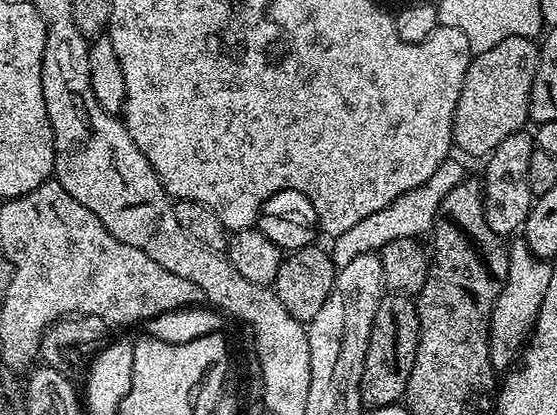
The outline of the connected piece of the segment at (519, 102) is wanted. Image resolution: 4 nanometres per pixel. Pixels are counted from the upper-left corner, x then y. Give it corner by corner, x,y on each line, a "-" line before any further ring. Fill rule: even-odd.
517,35
500,41
500,45
492,45
492,49
477,52
471,58
454,114
453,146
457,150
459,147
464,154
481,160
483,157
489,156
490,152
496,149
496,145
500,145
500,141
504,141
504,137
508,137
508,133
516,133
527,126
526,123
530,119
532,81
536,77
539,50
539,44
535,40

